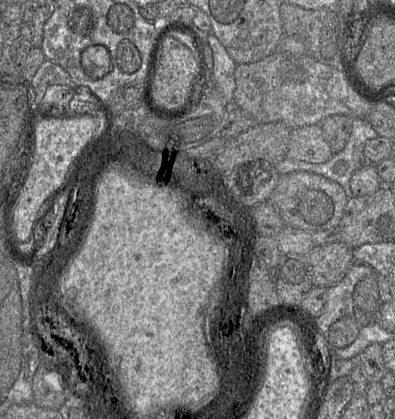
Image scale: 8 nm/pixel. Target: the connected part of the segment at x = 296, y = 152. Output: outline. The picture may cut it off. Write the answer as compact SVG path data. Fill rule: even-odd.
M320 124L291 129L286 157L309 163L327 162L333 155Z

